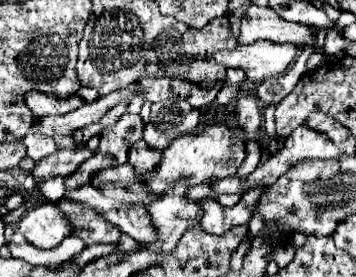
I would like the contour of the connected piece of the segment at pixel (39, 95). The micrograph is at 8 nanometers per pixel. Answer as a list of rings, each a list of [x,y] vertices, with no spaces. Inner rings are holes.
[[[31,90],[25,94],[25,104],[31,108],[33,116],[49,116],[49,114],[67,114],[71,110],[77,110],[83,106],[81,98],[77,94],[71,94],[67,98],[55,98],[39,90]]]

